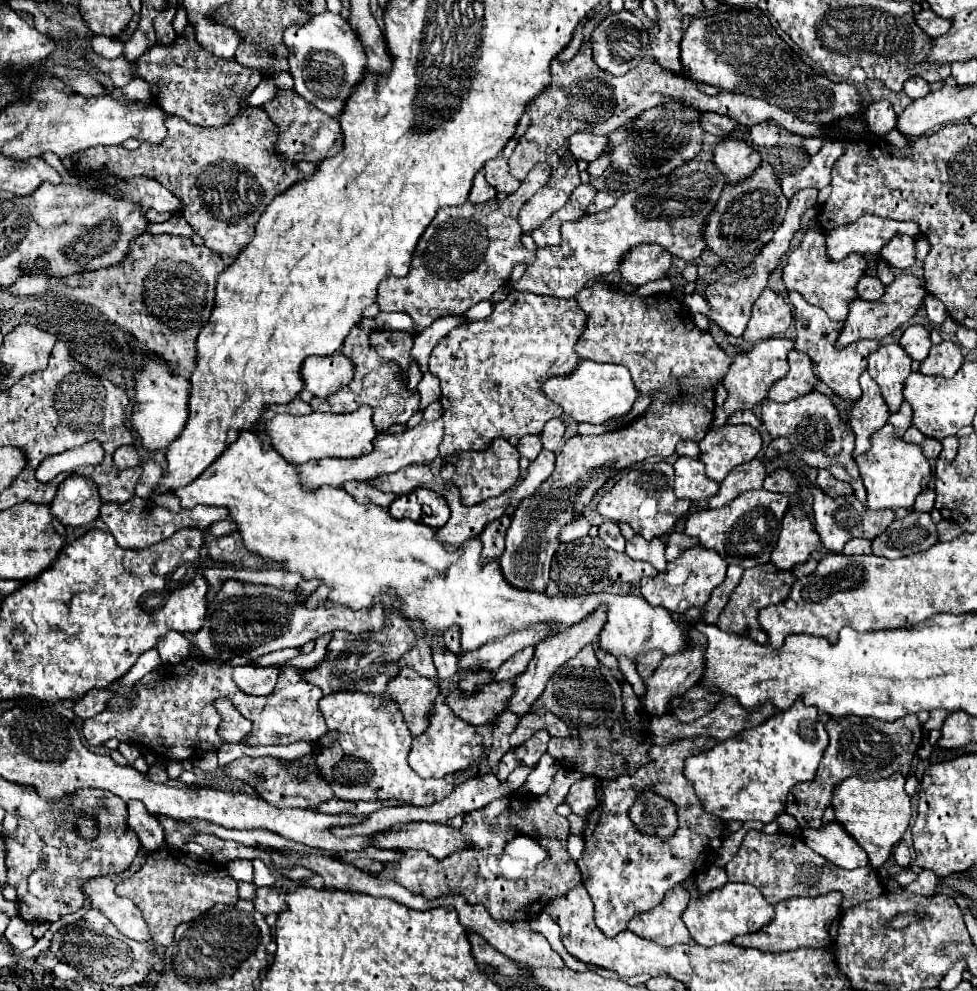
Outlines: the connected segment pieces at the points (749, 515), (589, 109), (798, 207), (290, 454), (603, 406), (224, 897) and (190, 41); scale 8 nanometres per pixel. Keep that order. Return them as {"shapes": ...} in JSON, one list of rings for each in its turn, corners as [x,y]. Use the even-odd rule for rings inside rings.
{"shapes":[[[[765,489],[745,491],[729,505],[721,509],[703,509],[685,519],[685,535],[697,537],[699,545],[705,549],[719,551],[725,563],[749,569],[759,563],[767,563],[773,545],[777,543],[783,515],[789,507],[789,499],[781,493],[771,493]]],[[[585,43],[581,47],[581,51],[567,63],[559,63],[557,59],[553,59],[551,77],[553,77],[553,85],[549,85],[549,93],[543,93],[541,97],[535,97],[529,103],[529,109],[525,113],[531,117],[531,125],[527,127],[525,135],[519,137],[517,147],[513,149],[513,155],[509,157],[511,175],[519,177],[519,179],[525,177],[539,163],[545,163],[551,169],[549,185],[539,189],[539,193],[533,195],[533,199],[529,199],[519,213],[519,223],[525,233],[531,233],[533,229],[541,227],[557,209],[561,209],[567,203],[573,189],[581,183],[579,171],[577,171],[577,159],[569,153],[567,137],[571,133],[575,133],[579,129],[585,131],[585,129],[589,129],[589,125],[597,125],[597,129],[601,129],[599,127],[601,123],[617,123],[617,127],[619,127],[625,121],[629,121],[631,117],[639,115],[641,111],[663,105],[665,101],[677,101],[677,97],[685,97],[685,105],[693,105],[693,109],[731,115],[739,125],[745,125],[745,127],[751,127],[761,121],[775,121],[779,127],[783,127],[791,133],[797,133],[803,139],[807,139],[807,137],[819,137],[819,139],[823,137],[825,139],[825,129],[821,129],[821,125],[805,123],[805,121],[793,117],[791,113],[769,105],[767,101],[745,97],[745,95],[721,91],[715,97],[707,97],[705,93],[701,93],[697,89],[695,83],[685,81],[679,75],[669,73],[667,69],[661,69],[653,61],[641,61],[641,65],[637,65],[627,75],[613,77],[611,73],[605,73],[603,69],[599,69],[593,63],[589,43]]],[[[803,189],[799,191],[791,201],[789,201],[789,209],[787,209],[787,215],[783,219],[783,223],[779,225],[779,229],[775,231],[773,239],[763,247],[761,255],[757,257],[757,261],[753,261],[749,267],[743,269],[743,277],[739,275],[737,279],[735,277],[725,277],[713,285],[709,285],[705,289],[705,297],[711,305],[711,311],[709,311],[709,317],[725,331],[725,333],[731,333],[731,335],[743,335],[745,327],[747,327],[747,321],[751,317],[751,309],[755,299],[761,295],[761,291],[767,287],[767,277],[769,273],[779,265],[779,259],[781,255],[789,249],[789,243],[793,239],[793,235],[797,233],[797,229],[801,227],[801,215],[813,207],[817,203],[817,193],[819,189]]],[[[361,405],[349,415],[327,415],[327,413],[309,413],[309,415],[275,415],[265,423],[271,445],[293,465],[301,465],[313,459],[325,457],[361,457],[373,449],[373,439],[377,435],[371,423],[373,411],[369,405]]],[[[581,361],[573,373],[565,377],[551,377],[541,385],[541,391],[553,399],[557,405],[563,407],[563,411],[573,417],[577,423],[587,421],[587,423],[597,423],[601,425],[603,421],[611,417],[621,417],[625,415],[633,401],[637,399],[637,389],[631,381],[631,373],[621,367],[621,365],[609,365],[609,363],[595,363],[595,361]]],[[[169,847],[149,853],[141,871],[117,885],[117,893],[131,899],[141,909],[149,927],[149,935],[157,945],[163,947],[173,941],[177,925],[193,921],[199,913],[211,909],[215,903],[235,905],[239,901],[237,881],[227,873],[225,867],[199,865],[187,853]]],[[[187,25],[181,35],[171,45],[153,45],[141,55],[137,65],[129,65],[125,55],[109,61],[109,69],[113,69],[113,83],[115,87],[125,87],[129,83],[131,71],[137,69],[137,77],[143,77],[151,85],[153,99],[169,113],[181,115],[189,123],[203,125],[203,127],[219,127],[225,125],[229,117],[239,113],[243,105],[239,103],[241,97],[247,97],[263,79],[257,69],[249,69],[235,59],[221,59],[201,45],[197,45],[193,25]]]]}

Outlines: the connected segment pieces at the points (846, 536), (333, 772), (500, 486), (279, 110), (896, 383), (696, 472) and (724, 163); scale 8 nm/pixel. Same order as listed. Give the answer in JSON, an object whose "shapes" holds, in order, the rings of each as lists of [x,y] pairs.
{"shapes":[[[[813,489],[813,517],[815,517],[815,531],[821,537],[821,543],[833,551],[833,553],[841,553],[843,545],[853,539],[853,537],[865,537],[865,539],[873,539],[877,535],[881,535],[887,525],[895,519],[891,509],[885,511],[871,511],[865,505],[861,505],[853,495],[849,497],[829,497],[825,495],[821,489]]],[[[333,693],[327,695],[319,701],[319,709],[323,713],[323,719],[327,727],[337,729],[339,735],[335,743],[327,749],[321,749],[317,753],[317,765],[321,769],[321,777],[329,781],[329,787],[333,789],[337,799],[345,801],[401,801],[409,805],[433,805],[447,797],[455,789],[455,779],[441,777],[441,779],[421,779],[409,765],[407,765],[407,755],[411,749],[411,733],[407,725],[401,719],[401,713],[393,701],[387,701],[385,695],[373,697],[365,693]]],[[[495,439],[487,449],[477,453],[459,453],[443,461],[441,467],[443,481],[453,481],[461,489],[461,499],[465,505],[477,505],[489,497],[497,497],[511,489],[519,479],[519,453],[507,439]]],[[[277,89],[275,97],[271,101],[267,101],[263,105],[263,109],[267,111],[269,119],[279,129],[279,137],[277,137],[277,145],[275,145],[273,153],[277,153],[277,157],[281,157],[281,161],[291,161],[291,163],[311,161],[311,163],[317,163],[317,161],[321,161],[325,157],[333,157],[335,153],[341,151],[343,135],[341,135],[339,121],[335,117],[321,113],[313,105],[309,105],[299,93],[289,91],[289,89],[287,91]]],[[[899,343],[879,345],[879,349],[869,355],[867,371],[881,387],[889,409],[897,411],[903,403],[903,383],[911,373],[911,357],[901,351]]],[[[679,457],[675,461],[675,495],[679,499],[703,501],[717,493],[719,483],[705,475],[705,465],[693,457]]],[[[729,135],[719,139],[719,143],[713,147],[713,163],[727,177],[727,181],[735,183],[759,167],[761,155],[747,141]]]]}

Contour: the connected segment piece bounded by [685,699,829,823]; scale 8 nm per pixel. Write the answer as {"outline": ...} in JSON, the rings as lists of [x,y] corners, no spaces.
{"outline":[[[797,699],[791,709],[777,711],[773,717],[769,717],[765,723],[753,729],[745,729],[733,739],[727,739],[713,749],[687,757],[685,759],[685,777],[691,781],[703,809],[707,813],[717,815],[723,821],[763,821],[771,823],[777,813],[785,809],[785,799],[791,787],[799,781],[809,781],[815,777],[817,765],[823,757],[823,751],[829,743],[825,725],[819,721],[819,711],[815,707],[805,707],[801,699]]]}

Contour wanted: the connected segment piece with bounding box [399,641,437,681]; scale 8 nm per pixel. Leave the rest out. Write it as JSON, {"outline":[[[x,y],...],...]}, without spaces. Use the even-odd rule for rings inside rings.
{"outline":[[[419,641],[415,645],[413,651],[409,651],[401,661],[399,665],[407,665],[411,669],[415,669],[417,673],[437,681],[437,669],[435,669],[435,663],[433,663],[433,653],[431,653],[431,647],[425,643],[425,641]]]}

